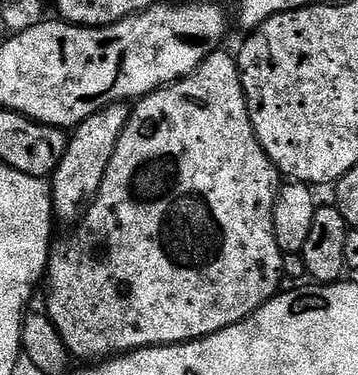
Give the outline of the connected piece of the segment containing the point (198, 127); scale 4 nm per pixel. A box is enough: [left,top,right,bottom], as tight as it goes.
[47,50,283,358]

